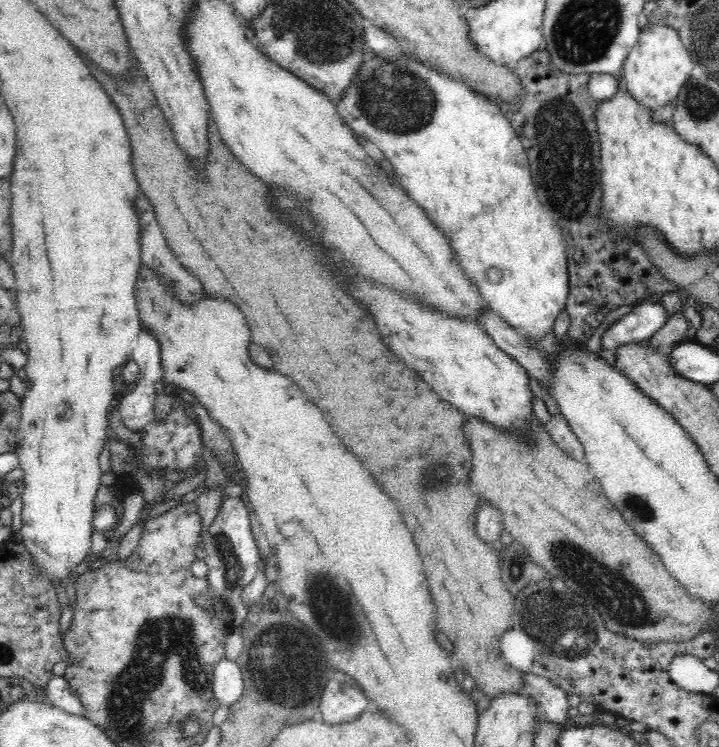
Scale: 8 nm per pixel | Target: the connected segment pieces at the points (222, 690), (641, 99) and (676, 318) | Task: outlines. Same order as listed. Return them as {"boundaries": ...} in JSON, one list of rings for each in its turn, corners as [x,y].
{"boundaries":[[[[226,657],[214,664],[212,690],[218,704],[232,706],[240,700],[244,680],[239,666]]],[[[654,24],[640,30],[638,42],[623,64],[622,78],[632,98],[644,108],[654,111],[676,101],[680,88],[692,74],[695,61],[675,30]]],[[[682,310],[672,314],[670,318],[657,330],[647,341],[647,346],[651,346],[654,350],[659,350],[664,354],[669,352],[684,340],[685,332],[690,326],[689,321],[684,317]]]]}

